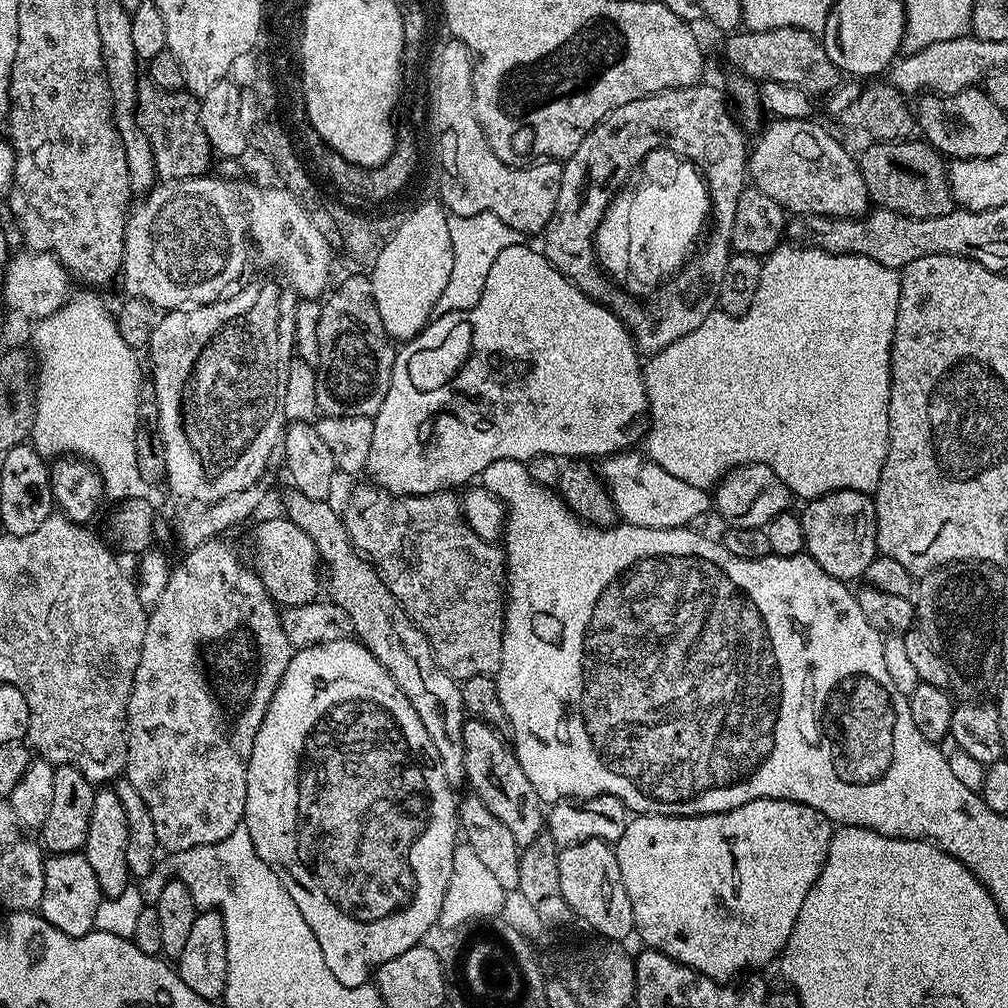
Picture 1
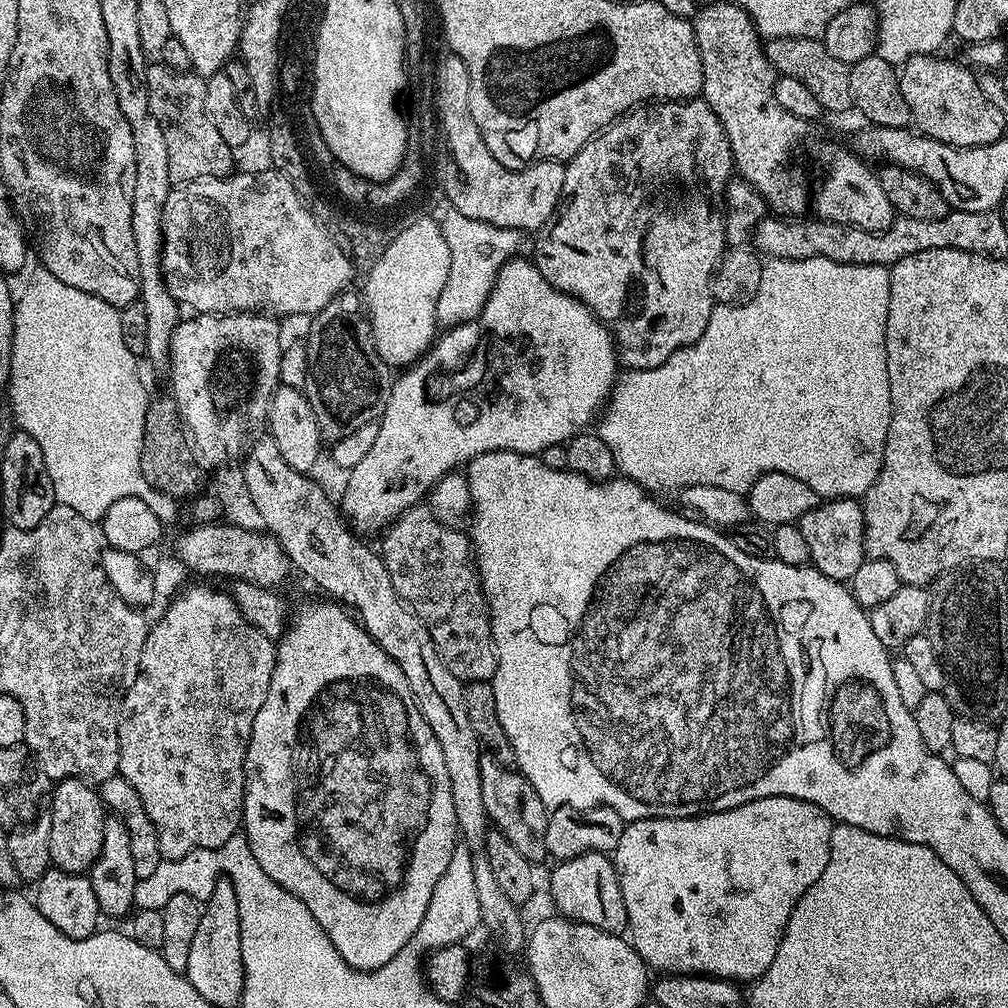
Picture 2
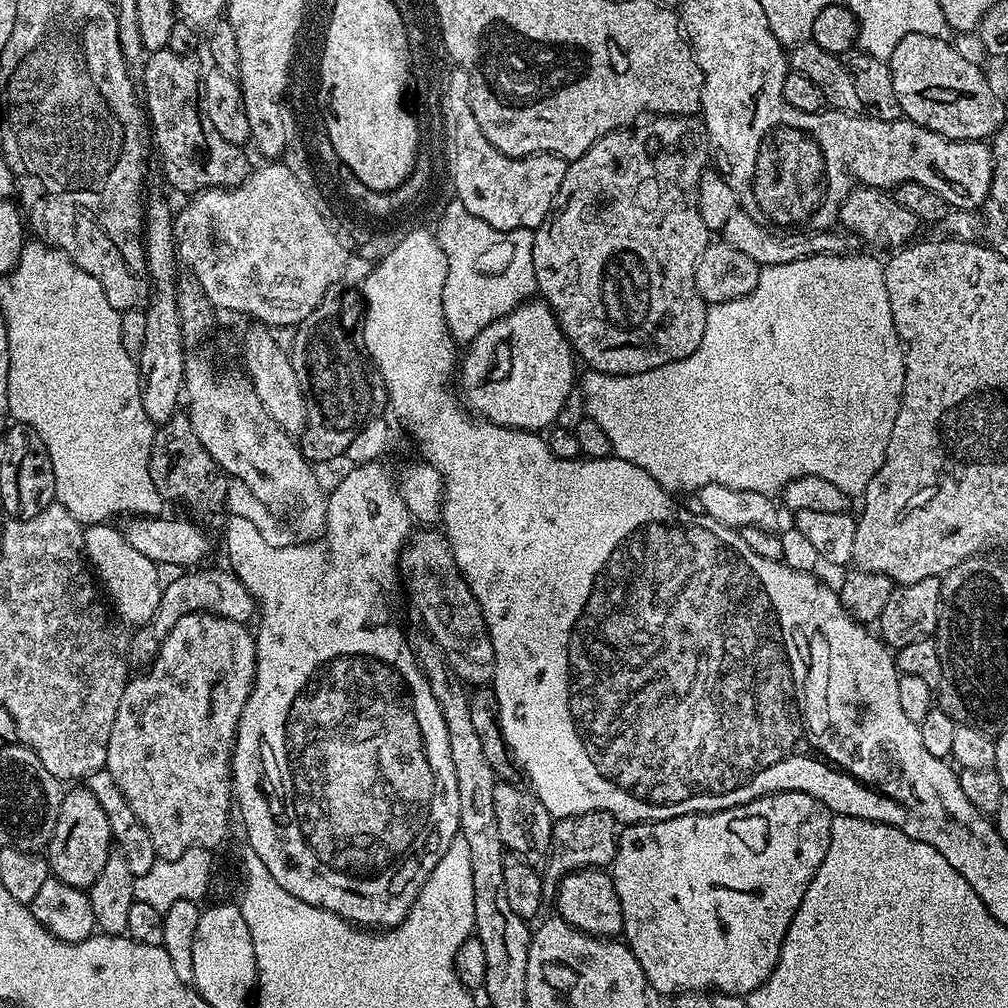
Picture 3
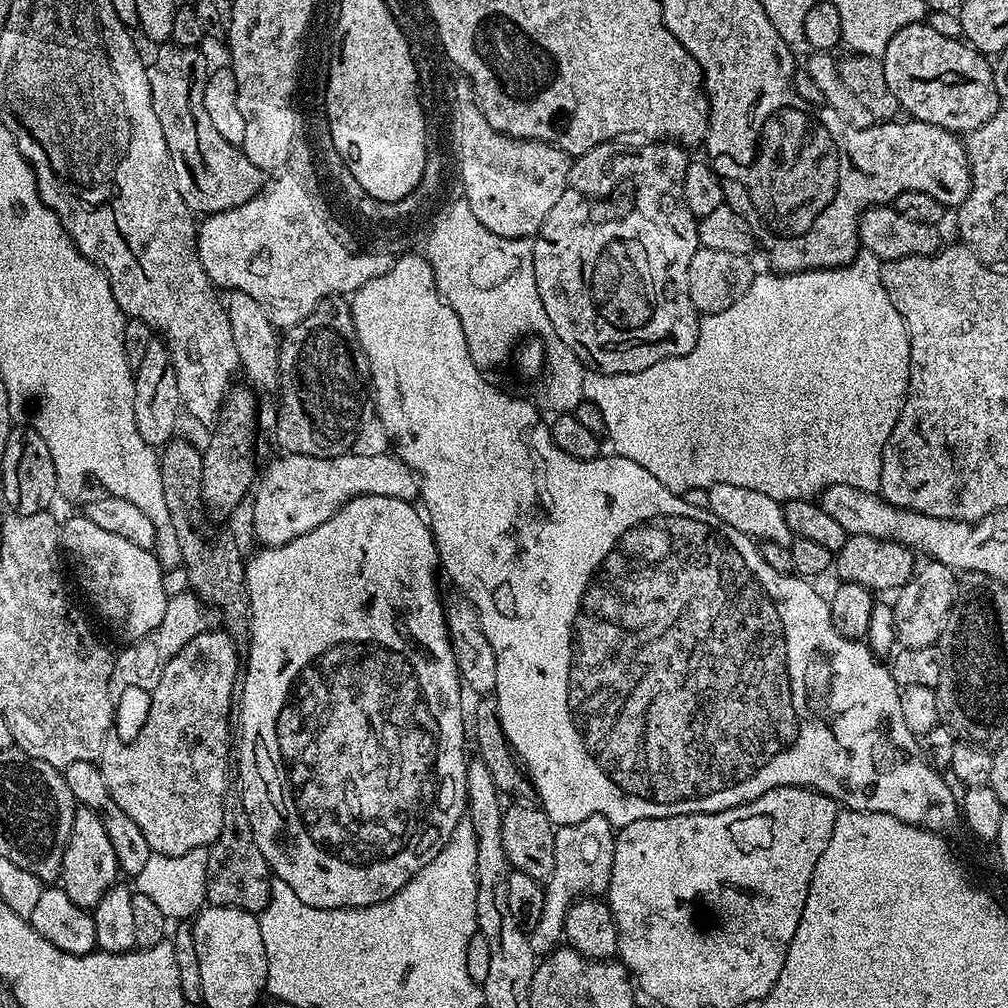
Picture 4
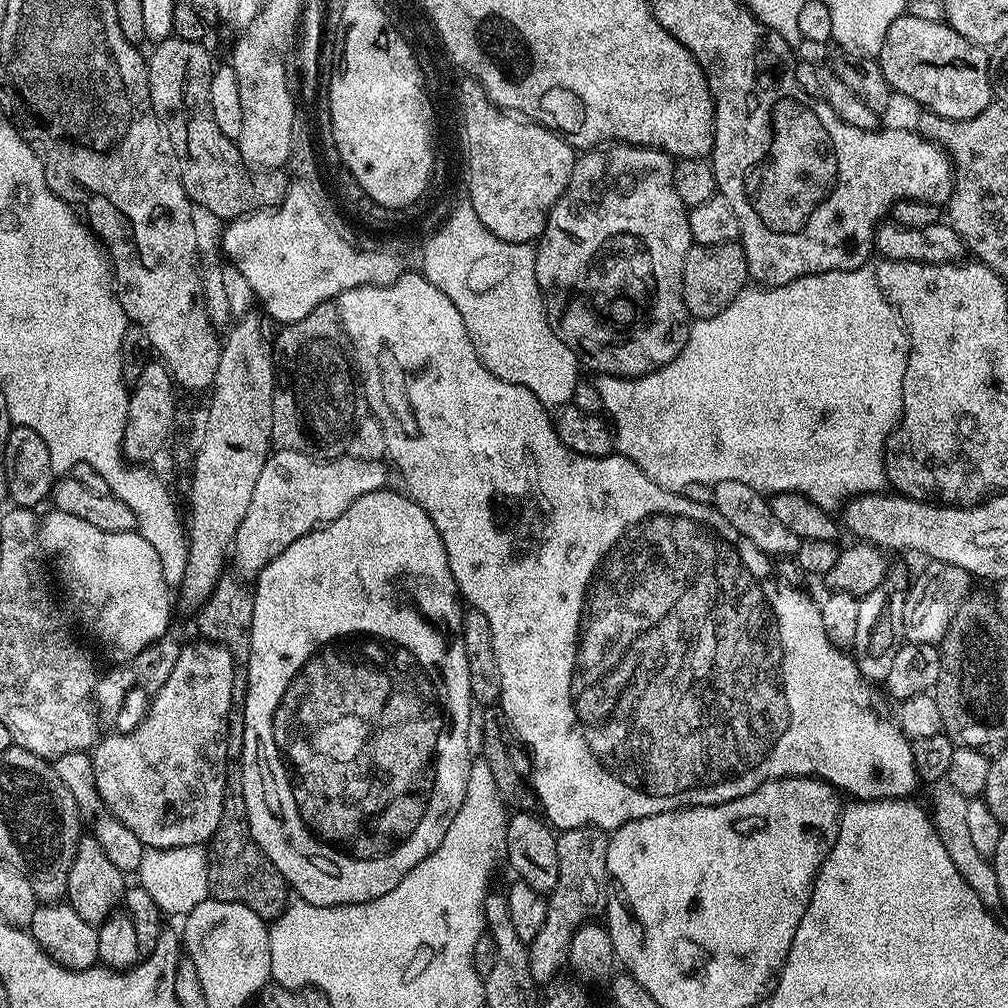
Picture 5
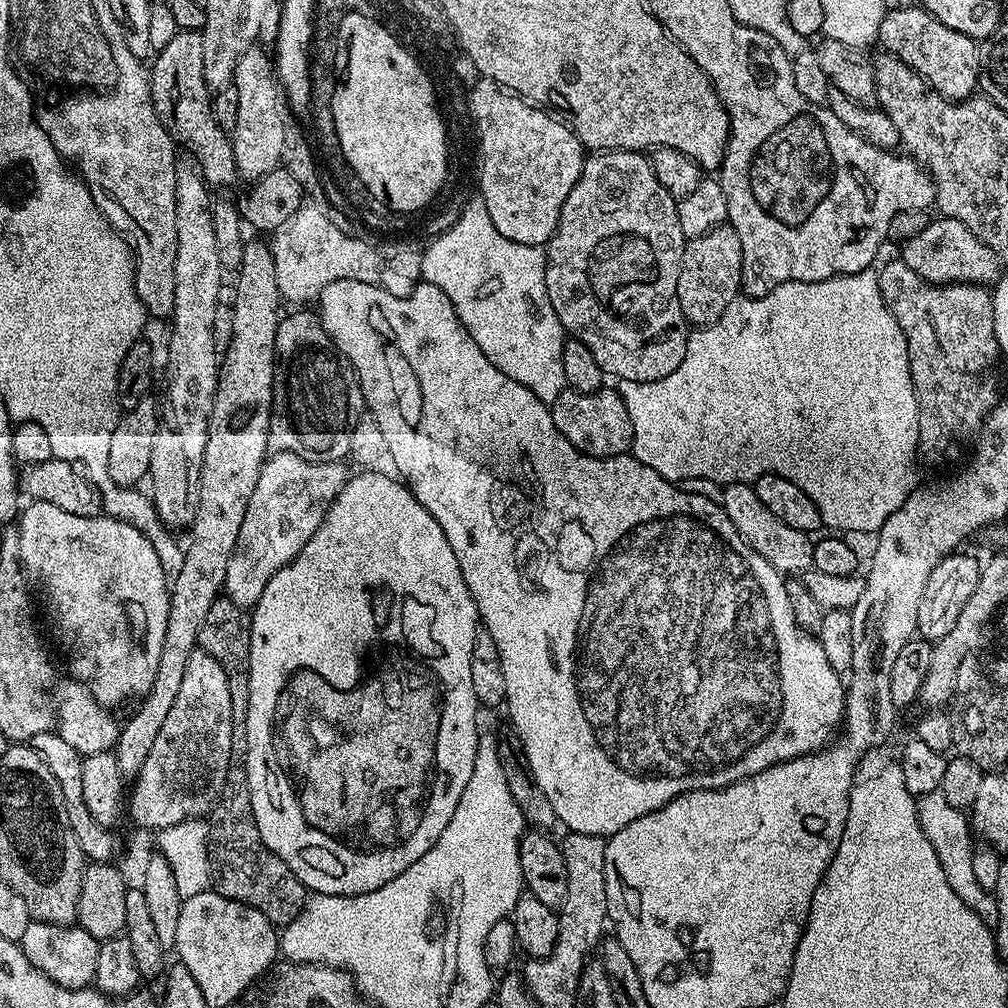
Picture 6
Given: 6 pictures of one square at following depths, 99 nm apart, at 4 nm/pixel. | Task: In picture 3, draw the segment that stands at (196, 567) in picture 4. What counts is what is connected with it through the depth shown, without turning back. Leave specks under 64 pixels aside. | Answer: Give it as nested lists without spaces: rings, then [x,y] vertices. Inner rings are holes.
[[[187,414],[174,415],[157,427],[148,469],[150,482],[154,482],[158,494],[169,501],[177,500],[178,503],[185,504],[197,521],[212,520],[223,510],[224,499],[228,496],[229,477],[218,461],[210,458],[206,446],[198,442],[198,434],[194,434],[194,426],[190,426]]]

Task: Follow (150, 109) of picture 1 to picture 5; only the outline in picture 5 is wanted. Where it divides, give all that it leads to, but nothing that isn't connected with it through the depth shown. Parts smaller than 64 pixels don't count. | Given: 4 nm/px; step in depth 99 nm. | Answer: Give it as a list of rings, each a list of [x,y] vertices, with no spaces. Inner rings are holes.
[[[169,38],[159,41],[147,57],[150,102],[160,125],[168,132],[170,146],[178,158],[182,186],[197,209],[205,208],[223,222],[237,220],[251,212],[271,210],[284,200],[290,183],[279,168],[253,170],[242,158],[237,141],[226,138],[214,122],[210,86],[214,63],[199,40]]]

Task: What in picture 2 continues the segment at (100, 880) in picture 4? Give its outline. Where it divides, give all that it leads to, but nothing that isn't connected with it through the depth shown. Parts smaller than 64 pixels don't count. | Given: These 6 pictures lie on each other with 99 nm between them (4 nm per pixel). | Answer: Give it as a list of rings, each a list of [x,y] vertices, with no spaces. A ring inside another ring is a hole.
[[[61,780],[52,792],[50,809],[50,858],[51,867],[64,872],[87,873],[102,848],[102,834],[106,809],[100,801],[99,791],[82,780]]]

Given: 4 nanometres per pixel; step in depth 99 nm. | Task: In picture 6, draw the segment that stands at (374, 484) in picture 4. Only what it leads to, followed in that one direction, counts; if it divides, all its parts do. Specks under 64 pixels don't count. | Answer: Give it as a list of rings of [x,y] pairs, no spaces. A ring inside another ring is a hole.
[[[272,452],[267,457],[258,474],[258,486],[254,486],[254,494],[250,494],[250,506],[246,506],[246,514],[242,517],[242,530],[238,530],[238,542],[234,542],[234,554],[230,554],[230,562],[226,565],[226,578],[222,589],[223,595],[234,606],[245,610],[255,608],[258,598],[262,598],[262,590],[266,590],[266,582],[278,574],[293,560],[310,542],[314,530],[324,521],[328,508],[336,501],[337,494],[348,481],[349,469],[344,469],[341,461],[310,462],[298,458],[298,454],[289,452]]]

